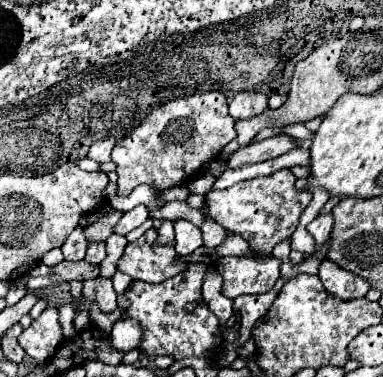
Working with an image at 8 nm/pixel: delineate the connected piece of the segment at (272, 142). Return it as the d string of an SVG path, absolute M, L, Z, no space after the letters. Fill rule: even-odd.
M282 132L282 134L272 136L272 138L266 138L262 142L252 142L250 146L240 148L238 152L234 152L228 158L228 168L238 168L238 166L242 166L246 162L250 162L250 164L264 162L264 160L276 158L280 154L286 154L292 148L300 148L296 144L296 138L292 138L292 136L288 136L288 134Z

